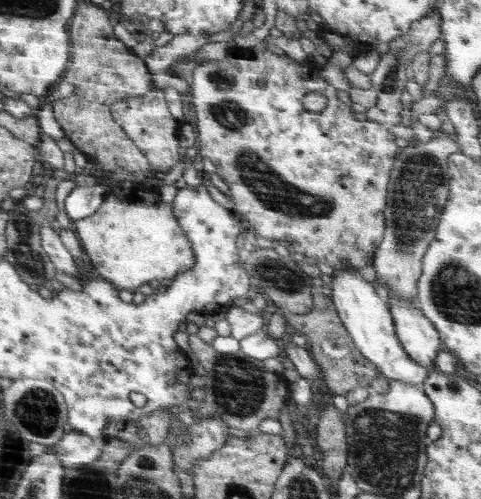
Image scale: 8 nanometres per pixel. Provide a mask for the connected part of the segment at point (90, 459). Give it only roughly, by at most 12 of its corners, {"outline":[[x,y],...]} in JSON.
{"outline":[[70,430],[52,450],[64,467],[89,466],[101,446]]}

